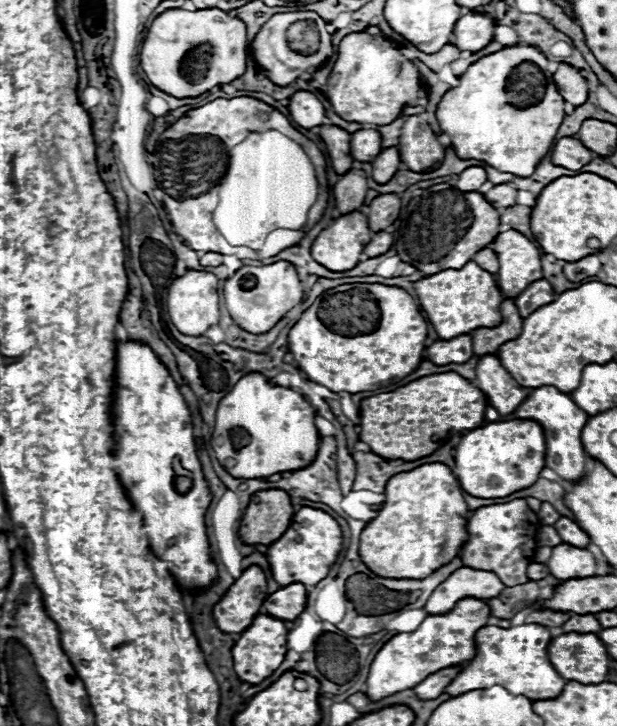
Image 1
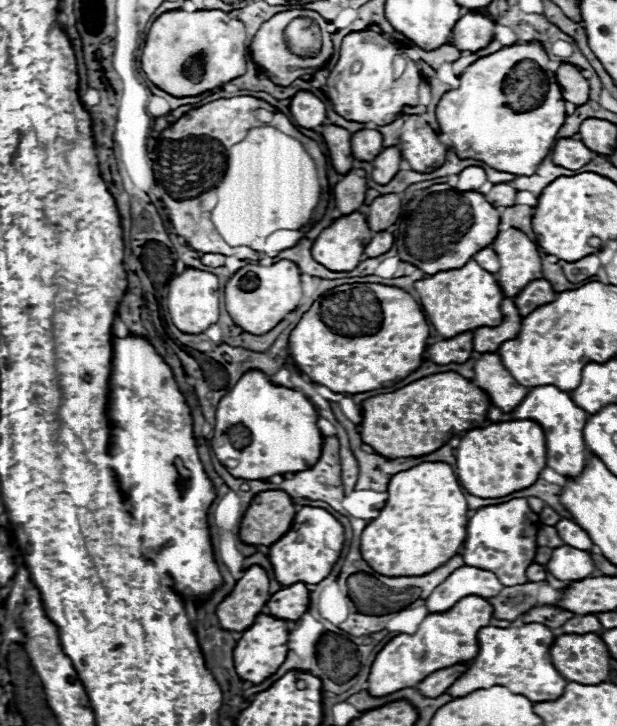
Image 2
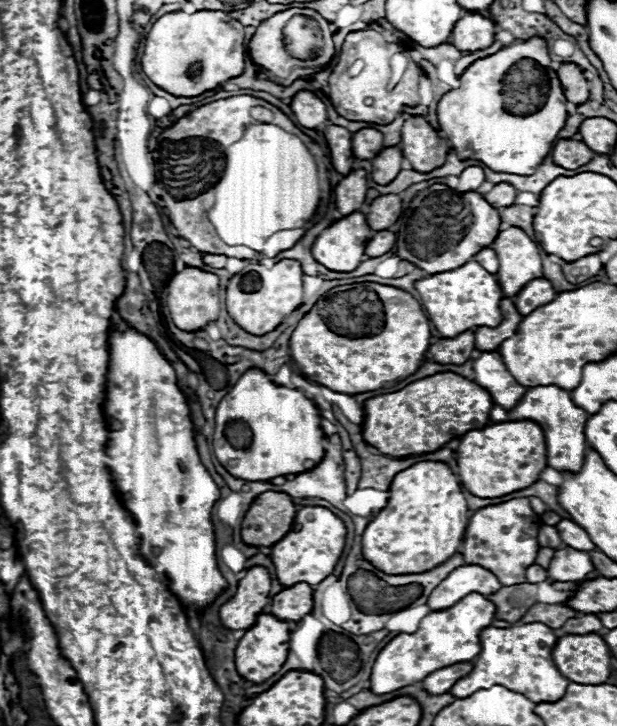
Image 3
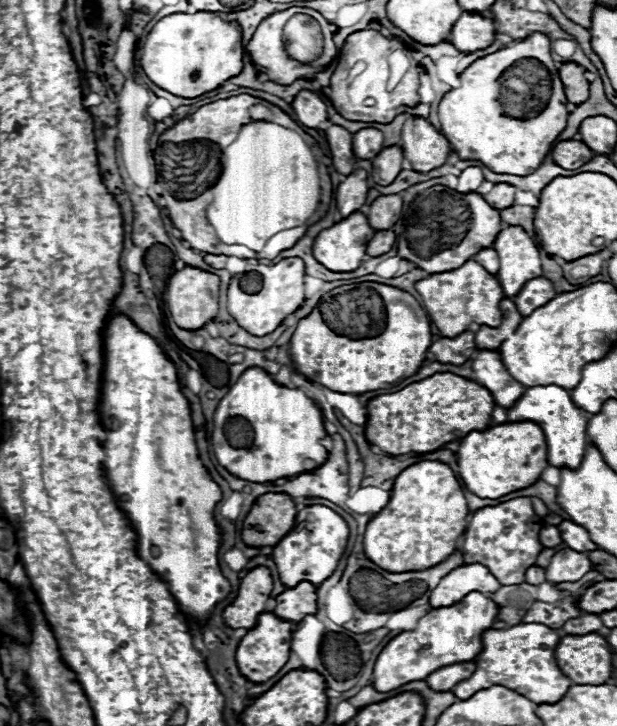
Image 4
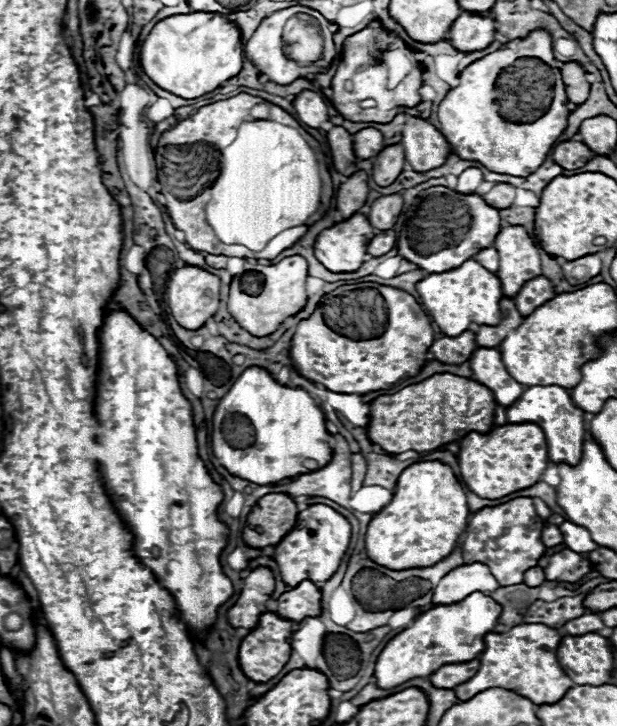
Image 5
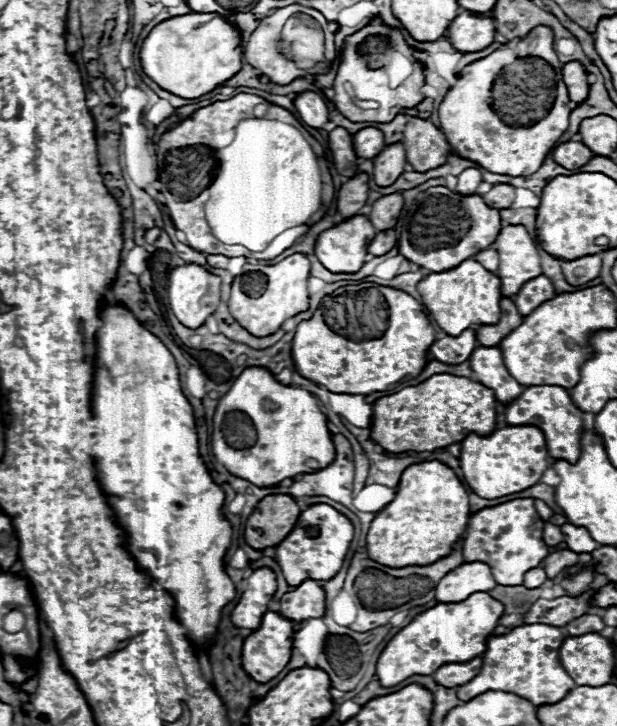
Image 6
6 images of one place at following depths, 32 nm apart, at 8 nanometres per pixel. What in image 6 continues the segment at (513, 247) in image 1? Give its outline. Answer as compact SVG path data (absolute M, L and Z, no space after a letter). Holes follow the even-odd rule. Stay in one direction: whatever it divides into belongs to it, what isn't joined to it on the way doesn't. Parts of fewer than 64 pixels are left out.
M510 224L500 230L494 244L500 254L500 266L496 276L502 282L502 294L516 294L524 282L542 274L540 254L536 242L530 238L528 230L520 224Z

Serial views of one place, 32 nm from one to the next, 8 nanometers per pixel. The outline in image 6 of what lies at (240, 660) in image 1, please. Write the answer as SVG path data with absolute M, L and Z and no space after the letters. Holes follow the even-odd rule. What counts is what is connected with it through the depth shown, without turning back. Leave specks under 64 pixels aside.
M266 612L262 616L260 626L250 636L244 638L242 646L242 668L250 674L250 678L262 684L278 676L292 658L292 636L294 636L292 620L280 616L278 612Z

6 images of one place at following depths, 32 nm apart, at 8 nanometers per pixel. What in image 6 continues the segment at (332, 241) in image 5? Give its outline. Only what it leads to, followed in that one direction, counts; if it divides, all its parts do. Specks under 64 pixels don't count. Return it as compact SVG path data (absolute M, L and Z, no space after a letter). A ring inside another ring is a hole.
M352 216L346 222L328 228L316 238L316 258L324 268L334 274L352 274L358 272L368 254L368 242L378 234L378 230L368 222L366 216Z

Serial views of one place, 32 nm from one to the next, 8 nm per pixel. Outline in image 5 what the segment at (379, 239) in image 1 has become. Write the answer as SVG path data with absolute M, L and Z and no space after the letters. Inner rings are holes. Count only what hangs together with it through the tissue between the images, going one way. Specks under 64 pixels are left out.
M382 230L368 244L368 254L370 256L382 256L382 254L390 252L394 246L396 246L396 234L394 234L394 230Z

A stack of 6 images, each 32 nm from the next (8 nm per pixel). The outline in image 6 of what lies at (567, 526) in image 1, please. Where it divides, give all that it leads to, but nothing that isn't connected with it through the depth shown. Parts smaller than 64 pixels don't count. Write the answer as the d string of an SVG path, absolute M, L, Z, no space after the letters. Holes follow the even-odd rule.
M562 524L562 534L564 534L564 542L568 544L568 548L576 554L590 554L592 550L596 550L596 546L600 546L598 542L592 540L592 536L588 534L586 528L582 526L574 526L574 524Z

